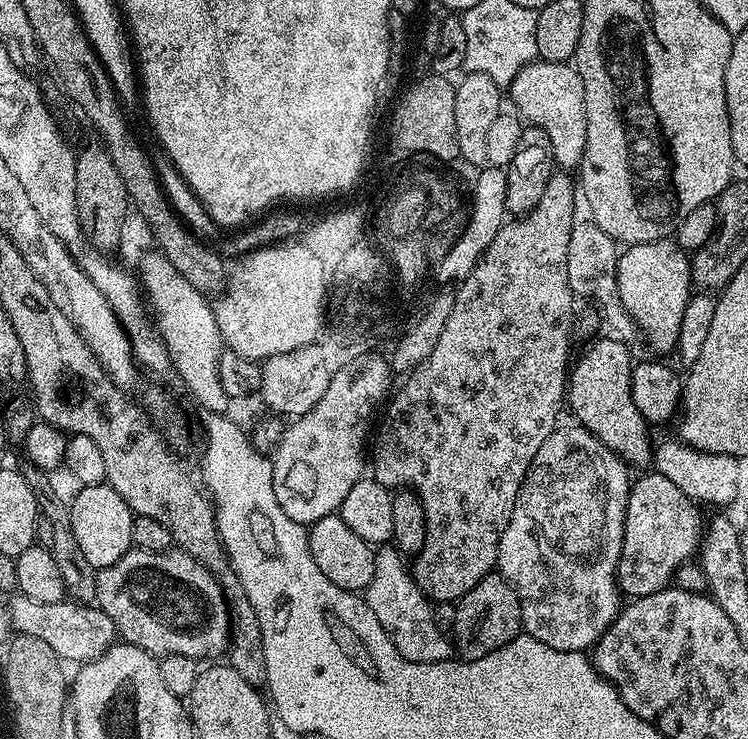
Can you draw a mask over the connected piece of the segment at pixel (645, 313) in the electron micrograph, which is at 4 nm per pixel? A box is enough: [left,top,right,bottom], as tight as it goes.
[616,238,693,354]

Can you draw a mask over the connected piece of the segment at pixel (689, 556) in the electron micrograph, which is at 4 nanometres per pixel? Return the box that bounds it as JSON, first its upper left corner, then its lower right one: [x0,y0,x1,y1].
[616,470,706,598]

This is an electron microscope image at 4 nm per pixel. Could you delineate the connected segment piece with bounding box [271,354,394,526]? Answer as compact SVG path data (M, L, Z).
M364 354L353 364L345 368L337 367L332 374L330 386L326 388L326 394L318 398L316 403L305 416L295 417L292 424L283 429L282 435L275 445L272 461L272 477L274 478L274 495L278 498L278 506L282 506L283 512L294 518L294 522L311 526L322 518L339 513L346 494L358 483L366 472L366 448L364 443L369 443L368 427L372 424L372 415L380 403L383 405L389 399L393 391L392 379L394 373L391 363L375 354Z

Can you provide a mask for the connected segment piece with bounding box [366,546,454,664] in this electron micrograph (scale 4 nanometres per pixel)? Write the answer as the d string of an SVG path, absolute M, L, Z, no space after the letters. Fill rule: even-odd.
M392 546L381 547L376 552L374 578L366 589L368 605L370 610L374 610L378 622L382 622L382 630L386 630L390 642L394 642L402 658L419 664L442 662L453 655L453 641L449 633L440 628L438 622L434 622L433 601L416 585L409 565L406 560L404 564L403 559L405 557Z

